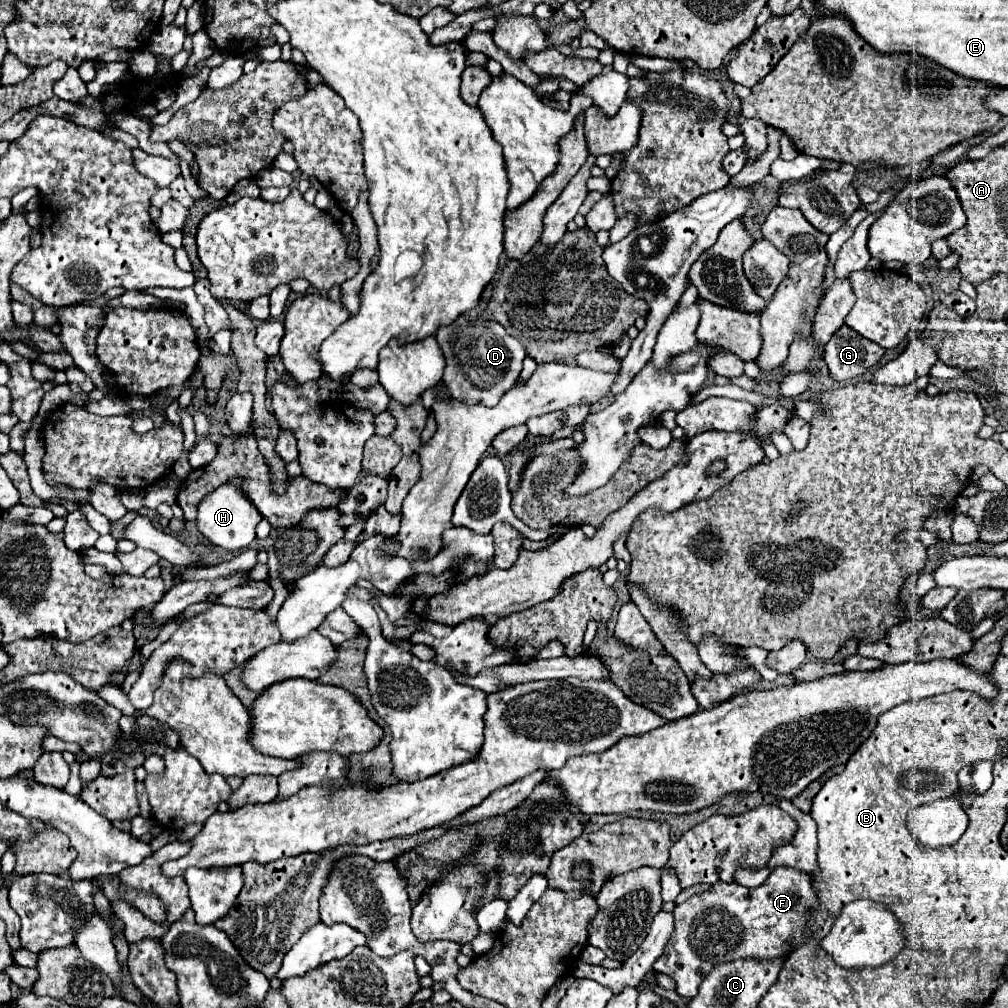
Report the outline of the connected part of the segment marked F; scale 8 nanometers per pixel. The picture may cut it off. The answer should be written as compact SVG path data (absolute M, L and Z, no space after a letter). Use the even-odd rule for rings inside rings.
M778 866L764 884L746 888L740 884L716 884L708 892L692 896L674 908L674 936L666 944L666 952L654 962L654 970L676 980L676 992L686 998L698 994L700 982L720 964L734 960L784 960L812 938L808 920L812 910L820 906L812 876Z

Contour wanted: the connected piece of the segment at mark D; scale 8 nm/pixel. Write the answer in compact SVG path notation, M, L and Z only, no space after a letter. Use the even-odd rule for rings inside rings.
M466 312L448 326L440 326L436 340L444 352L444 384L456 400L466 404L498 404L502 392L512 388L522 370L526 348L502 328L502 324L484 320L476 312Z

